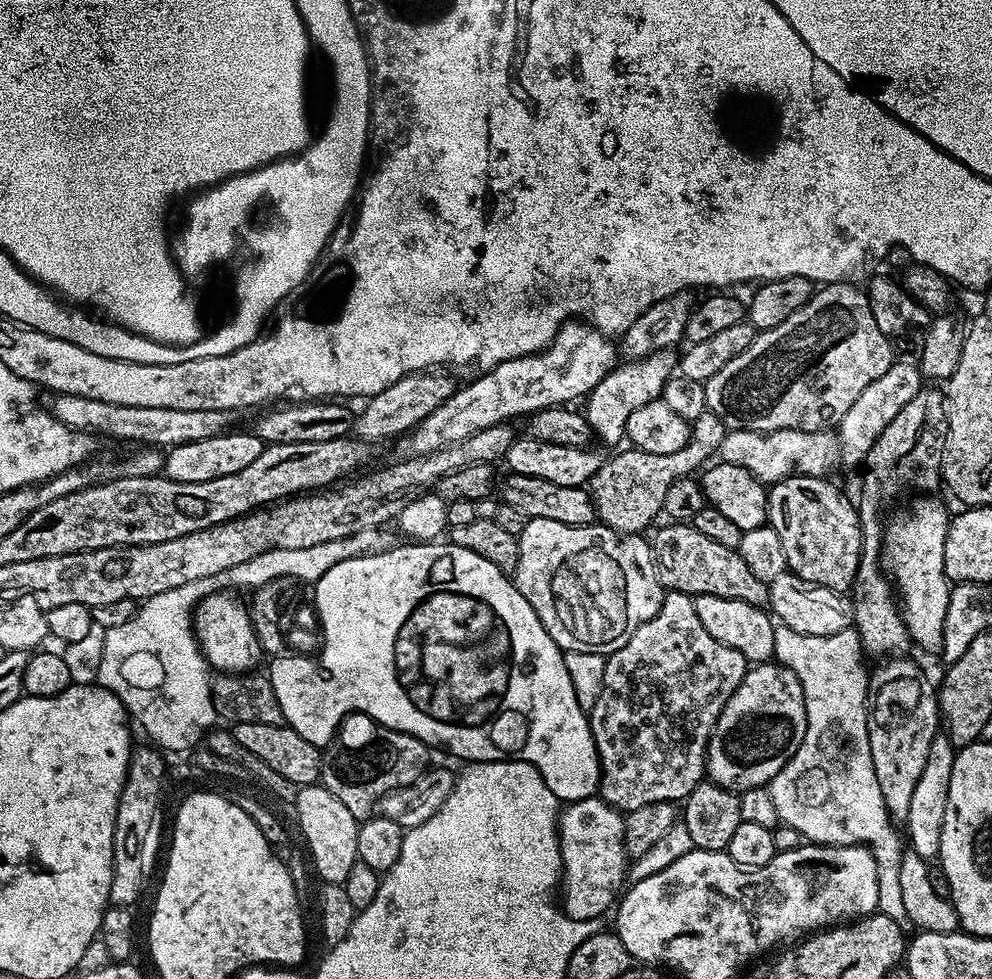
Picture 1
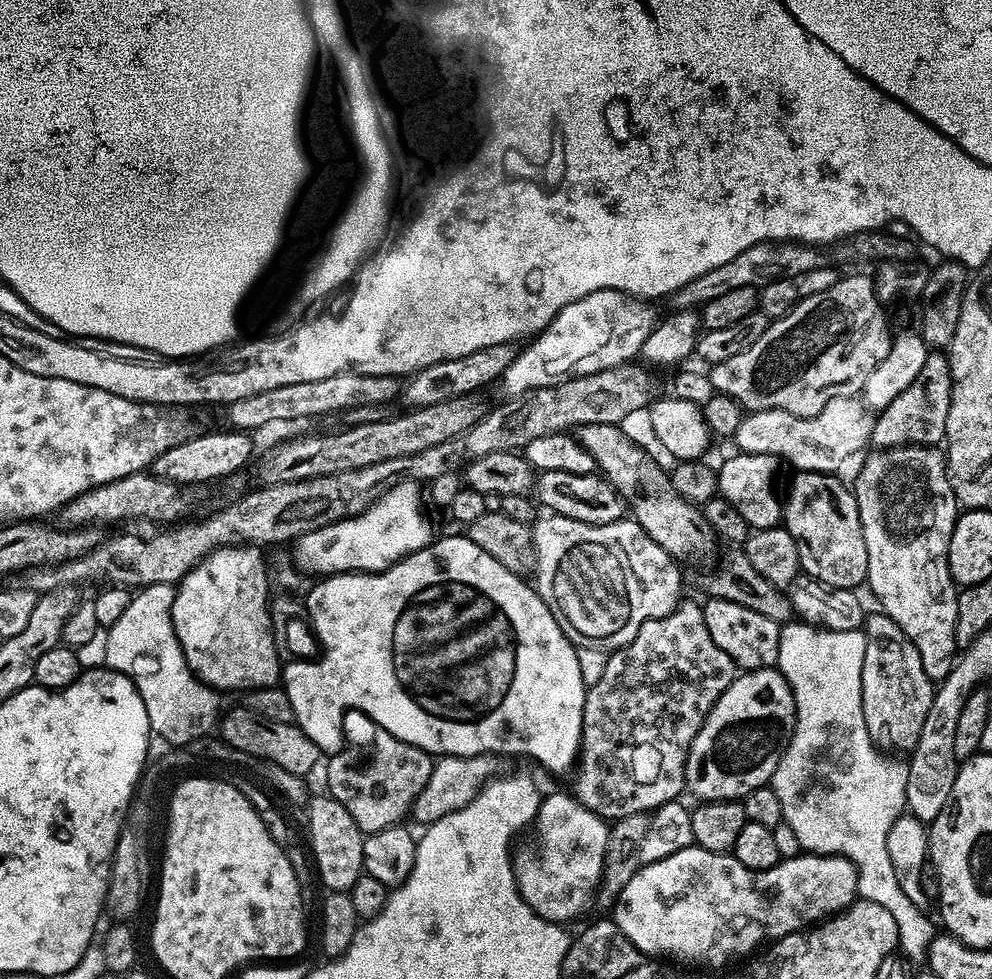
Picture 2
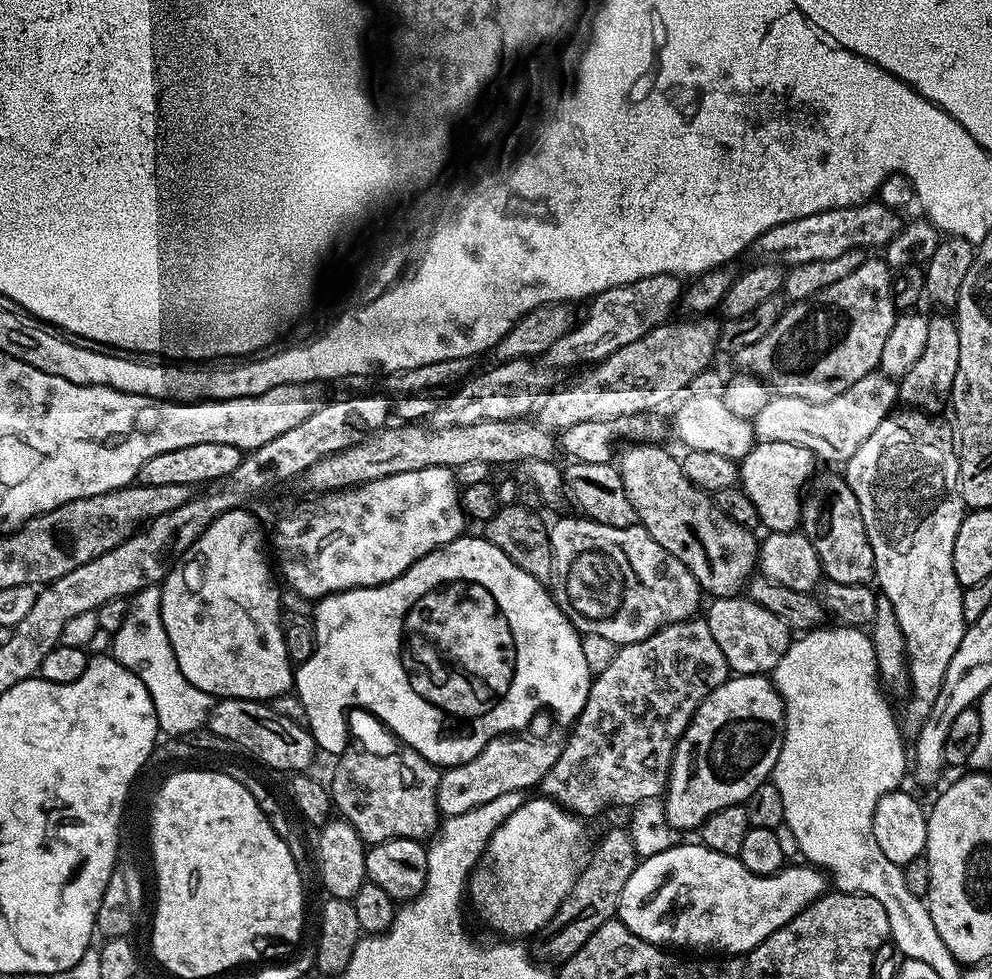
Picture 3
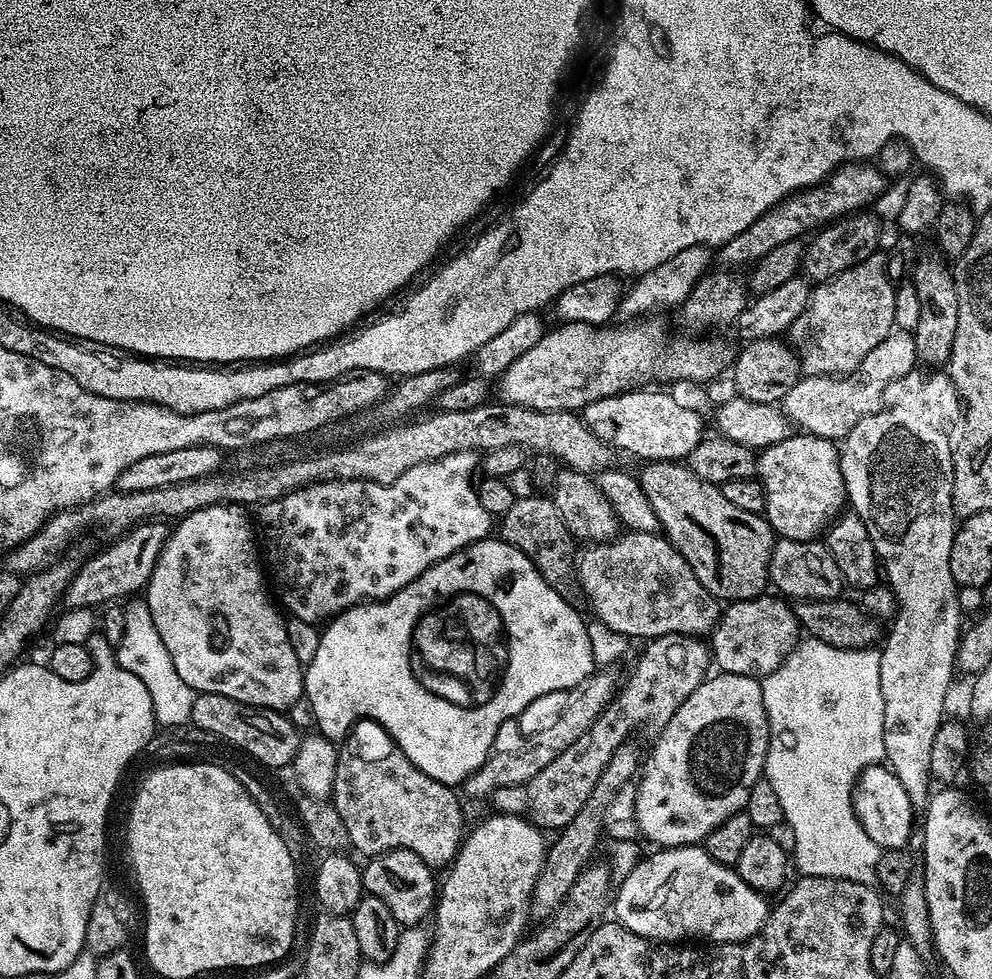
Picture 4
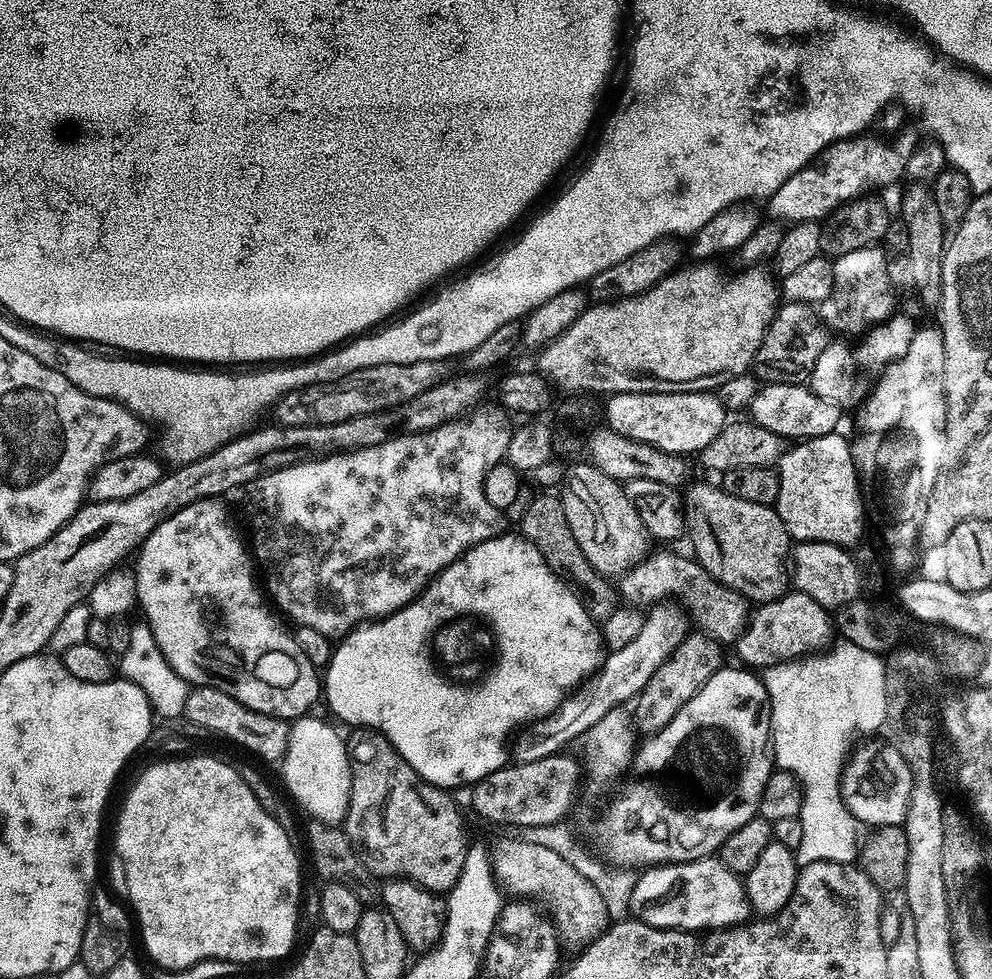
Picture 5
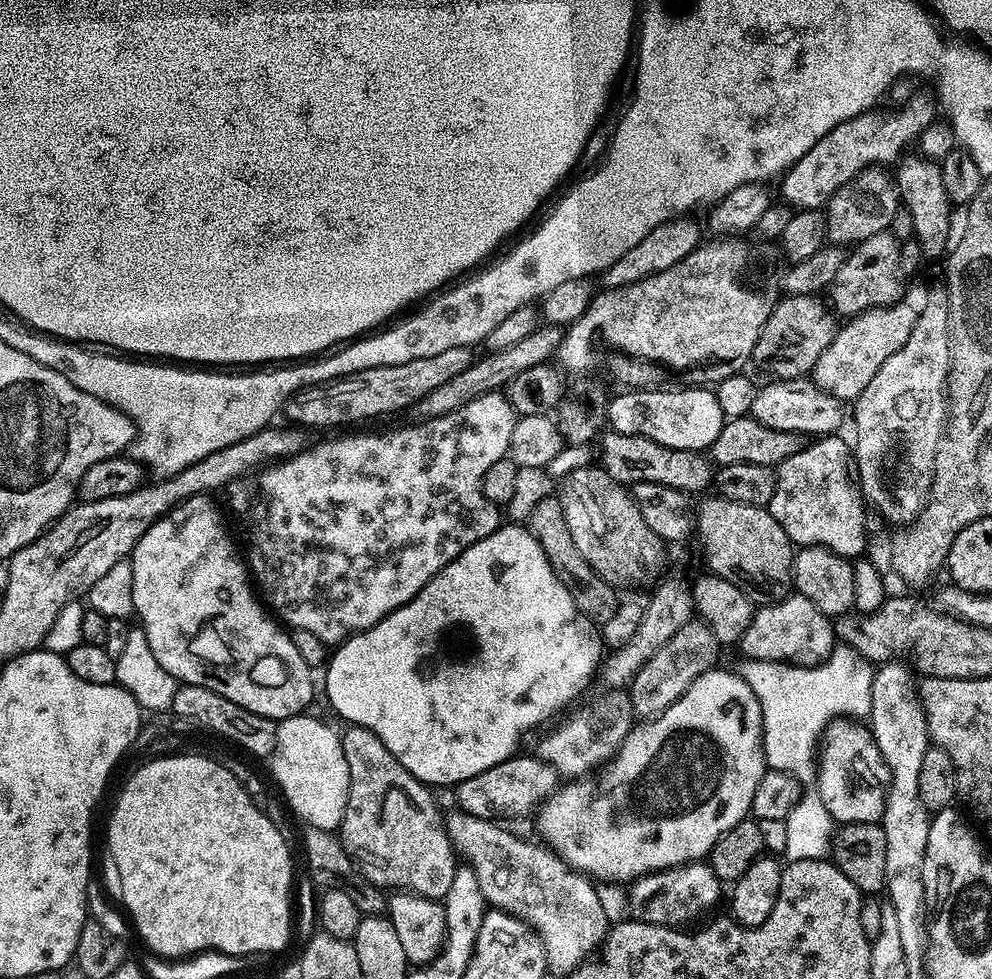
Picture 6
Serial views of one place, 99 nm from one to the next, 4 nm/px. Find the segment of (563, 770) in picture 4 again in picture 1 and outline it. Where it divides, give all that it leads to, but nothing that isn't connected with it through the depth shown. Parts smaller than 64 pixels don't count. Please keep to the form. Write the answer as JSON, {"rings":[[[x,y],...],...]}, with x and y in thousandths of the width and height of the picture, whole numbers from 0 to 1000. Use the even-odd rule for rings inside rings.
{"rings":[[[670,604],[665,626],[649,637],[645,637],[643,644],[639,644],[635,656],[631,656],[631,660],[627,660],[627,664],[618,666],[609,676],[607,705],[603,709],[603,717],[599,717],[599,721],[595,724],[597,753],[605,775],[605,807],[603,810],[605,816],[610,817],[616,825],[624,825],[629,831],[643,827],[643,823],[651,823],[655,819],[690,818],[696,811],[696,807],[700,807],[700,803],[704,803],[711,796],[714,756],[718,753],[718,747],[732,717],[736,717],[740,705],[744,705],[755,681],[756,675],[748,668],[744,668],[744,664],[740,664],[736,660],[728,660],[728,656],[716,652],[712,639],[708,639],[707,633],[704,632],[702,614],[699,610],[694,609],[691,605]]]}

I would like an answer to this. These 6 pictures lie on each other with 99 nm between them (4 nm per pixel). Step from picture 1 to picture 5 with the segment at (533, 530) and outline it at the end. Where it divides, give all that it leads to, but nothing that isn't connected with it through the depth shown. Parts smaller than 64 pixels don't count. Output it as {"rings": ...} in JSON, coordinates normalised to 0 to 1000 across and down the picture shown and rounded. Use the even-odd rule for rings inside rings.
{"rings":[[[654,563],[649,571],[637,577],[624,589],[623,605],[628,616],[641,623],[653,623],[665,619],[674,609],[692,626],[693,632],[717,654],[741,655],[756,632],[756,617],[750,610],[721,592],[715,584],[703,576],[697,567],[684,568],[681,564]]]}

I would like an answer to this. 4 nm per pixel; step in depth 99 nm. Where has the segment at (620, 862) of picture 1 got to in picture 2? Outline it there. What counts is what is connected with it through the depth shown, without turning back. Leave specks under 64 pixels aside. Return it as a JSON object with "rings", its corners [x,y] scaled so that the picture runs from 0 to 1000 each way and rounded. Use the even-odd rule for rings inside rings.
{"rings":[[[556,809],[547,814],[538,839],[540,867],[528,866],[518,874],[520,904],[526,917],[555,944],[572,945],[602,918],[613,867],[614,839],[587,823],[580,812]]]}

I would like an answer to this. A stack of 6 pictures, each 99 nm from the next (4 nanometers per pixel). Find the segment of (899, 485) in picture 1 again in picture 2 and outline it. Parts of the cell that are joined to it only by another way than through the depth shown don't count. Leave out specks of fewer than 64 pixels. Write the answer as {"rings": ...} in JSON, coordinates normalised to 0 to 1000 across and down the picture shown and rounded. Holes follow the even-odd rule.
{"rings":[[[936,359],[929,378],[897,411],[897,415],[886,418],[879,431],[878,457],[883,460],[898,460],[908,456],[944,456],[954,446],[954,427],[958,423],[960,406],[960,379],[956,365],[951,359]]]}

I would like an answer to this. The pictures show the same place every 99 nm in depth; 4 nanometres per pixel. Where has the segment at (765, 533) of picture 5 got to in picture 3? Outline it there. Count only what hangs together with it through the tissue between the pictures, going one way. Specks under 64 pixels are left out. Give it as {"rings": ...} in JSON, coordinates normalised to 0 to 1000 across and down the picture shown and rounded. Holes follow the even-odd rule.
{"rings":[[[633,451],[623,462],[627,496],[631,496],[631,507],[639,517],[645,538],[700,586],[715,610],[749,606],[764,580],[763,544],[732,529],[721,510],[688,484],[684,469],[665,456],[661,451]]]}

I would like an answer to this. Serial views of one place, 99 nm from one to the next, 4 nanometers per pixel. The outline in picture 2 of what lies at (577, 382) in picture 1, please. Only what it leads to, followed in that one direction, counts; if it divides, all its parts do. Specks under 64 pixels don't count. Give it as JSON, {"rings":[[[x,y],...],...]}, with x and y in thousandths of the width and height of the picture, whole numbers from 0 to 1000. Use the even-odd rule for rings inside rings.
{"rings":[[[604,294],[599,300],[591,300],[591,304],[583,304],[583,308],[575,308],[551,331],[547,339],[535,348],[533,355],[526,355],[506,385],[509,406],[523,407],[538,396],[563,394],[572,388],[579,388],[584,384],[603,382],[609,378],[621,376],[624,372],[640,369],[645,363],[651,345],[661,335],[663,324],[656,309],[632,302],[630,298],[619,298],[611,294]]]}

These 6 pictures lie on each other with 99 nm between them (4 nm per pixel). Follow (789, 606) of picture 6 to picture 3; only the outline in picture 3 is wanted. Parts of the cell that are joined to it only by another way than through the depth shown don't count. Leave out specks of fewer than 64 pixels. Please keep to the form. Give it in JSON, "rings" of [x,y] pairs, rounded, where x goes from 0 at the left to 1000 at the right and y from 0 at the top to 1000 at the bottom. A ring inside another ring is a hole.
{"rings":[[[746,607],[727,609],[717,616],[712,626],[716,648],[720,648],[720,656],[724,656],[724,664],[728,664],[739,687],[765,691],[785,683],[788,668],[792,668],[796,657],[796,642],[784,627],[776,627],[776,623]]]}

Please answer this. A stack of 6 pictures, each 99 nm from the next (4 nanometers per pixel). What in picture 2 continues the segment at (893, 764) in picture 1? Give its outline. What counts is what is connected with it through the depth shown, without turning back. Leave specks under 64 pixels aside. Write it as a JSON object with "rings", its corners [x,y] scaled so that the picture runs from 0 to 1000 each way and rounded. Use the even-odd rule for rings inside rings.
{"rings":[[[889,623],[882,624],[872,630],[869,640],[873,656],[869,676],[870,732],[879,759],[886,765],[917,768],[933,737],[944,701],[929,681],[925,662],[909,641]]]}

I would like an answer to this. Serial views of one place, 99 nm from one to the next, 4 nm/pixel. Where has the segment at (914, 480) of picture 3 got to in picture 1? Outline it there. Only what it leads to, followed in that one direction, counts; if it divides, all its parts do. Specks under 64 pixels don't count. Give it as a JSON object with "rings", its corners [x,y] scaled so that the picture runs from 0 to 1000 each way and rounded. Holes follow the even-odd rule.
{"rings":[[[931,505],[919,515],[919,519],[915,519],[912,523],[907,523],[903,528],[896,530],[891,537],[891,555],[889,557],[889,579],[896,589],[901,593],[902,604],[905,606],[905,616],[911,626],[911,637],[915,640],[915,648],[920,659],[928,658],[933,665],[940,668],[947,667],[950,656],[952,655],[952,632],[954,631],[954,623],[958,615],[958,607],[960,602],[954,582],[952,581],[952,559],[954,558],[954,545],[956,544],[956,536],[958,534],[958,522],[948,511],[943,511],[943,506]]]}

